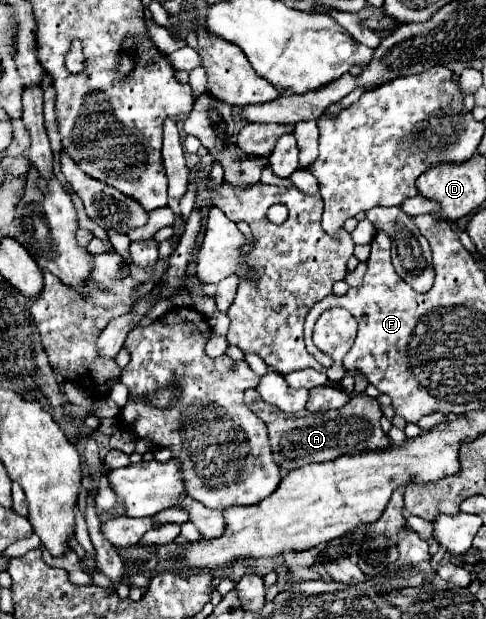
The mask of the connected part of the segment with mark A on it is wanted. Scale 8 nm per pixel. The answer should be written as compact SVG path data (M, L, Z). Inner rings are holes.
M256 389L246 391L246 405L268 425L270 445L276 463L284 471L292 471L306 463L330 461L344 453L364 453L374 449L386 449L390 445L388 435L380 427L380 403L368 395L352 395L344 409L326 413L308 413L306 417L284 417L282 413L270 413L270 405L256 393Z

